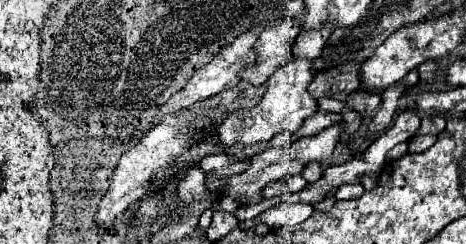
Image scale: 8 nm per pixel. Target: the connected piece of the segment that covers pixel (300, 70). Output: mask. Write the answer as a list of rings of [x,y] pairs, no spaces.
[[[326,24],[322,30],[302,30],[292,44],[288,64],[280,66],[268,78],[266,92],[264,92],[262,100],[258,102],[258,106],[252,110],[236,110],[222,122],[222,126],[218,130],[220,143],[227,147],[234,146],[234,144],[246,146],[246,144],[266,142],[274,134],[284,132],[284,130],[296,132],[302,126],[302,120],[306,116],[310,116],[310,112],[318,110],[316,100],[308,94],[308,84],[316,76],[316,72],[312,68],[312,60],[322,54],[322,48],[332,32],[334,32],[334,24]]]

